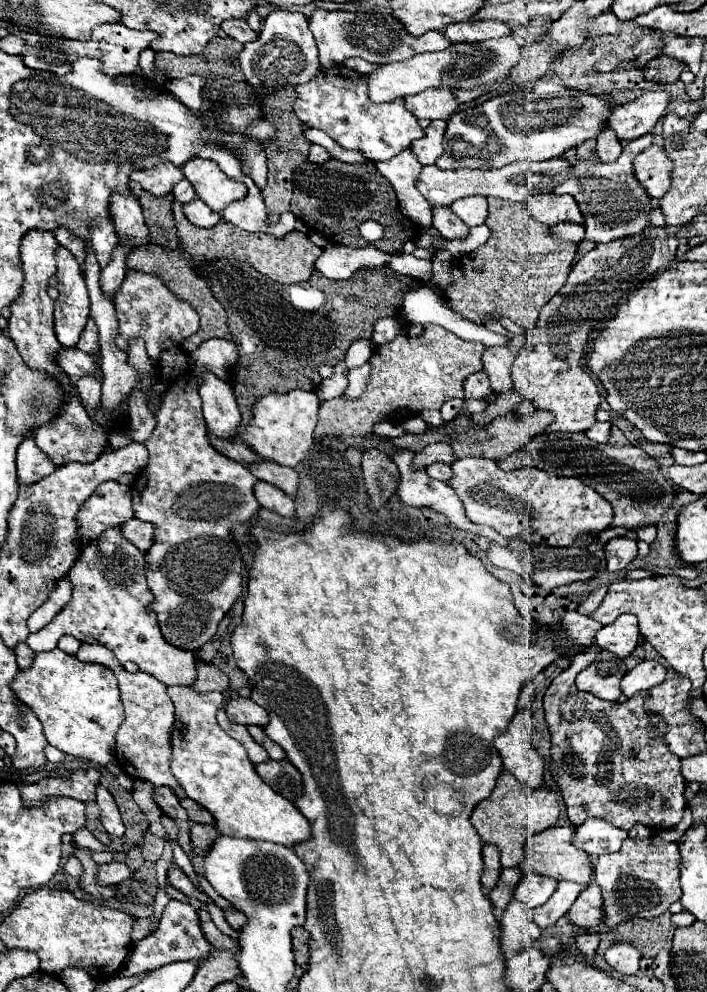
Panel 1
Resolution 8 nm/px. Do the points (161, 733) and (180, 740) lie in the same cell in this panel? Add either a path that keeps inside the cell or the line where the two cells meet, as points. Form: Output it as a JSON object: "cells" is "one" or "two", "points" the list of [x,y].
{"cells":"two","points":[[169,695],[174,705],[175,714],[175,722],[171,733],[172,755],[170,762],[170,770],[173,774],[173,777],[177,780]]}

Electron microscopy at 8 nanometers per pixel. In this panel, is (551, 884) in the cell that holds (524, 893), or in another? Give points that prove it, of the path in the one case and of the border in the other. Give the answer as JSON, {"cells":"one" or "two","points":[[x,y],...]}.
{"cells":"one","points":[[526,895]]}

